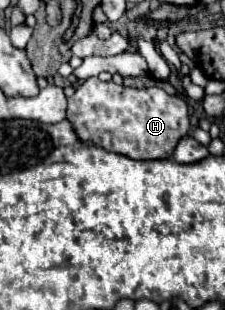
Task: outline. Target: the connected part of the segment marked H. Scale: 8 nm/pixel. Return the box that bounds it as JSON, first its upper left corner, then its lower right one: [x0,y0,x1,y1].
[68,78,190,160]

